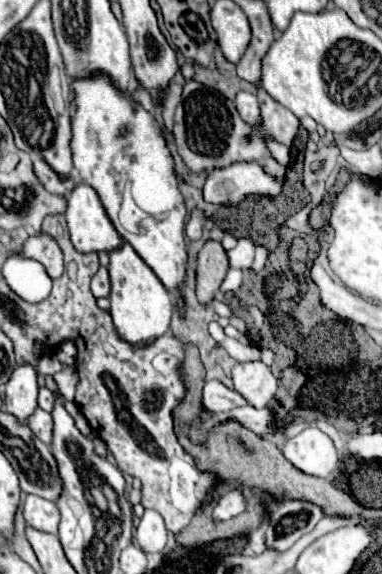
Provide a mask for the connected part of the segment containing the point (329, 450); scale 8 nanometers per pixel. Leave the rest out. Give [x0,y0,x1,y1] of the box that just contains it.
[283,424,339,478]

